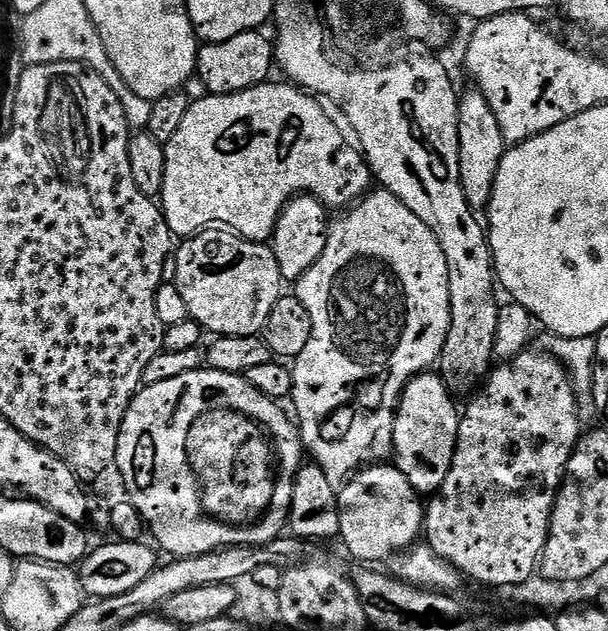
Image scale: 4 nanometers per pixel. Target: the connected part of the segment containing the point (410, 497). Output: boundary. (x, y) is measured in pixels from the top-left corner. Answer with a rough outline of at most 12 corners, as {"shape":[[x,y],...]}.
{"shape":[[387,462],[338,493],[338,539],[359,562],[420,539],[425,504]]}

